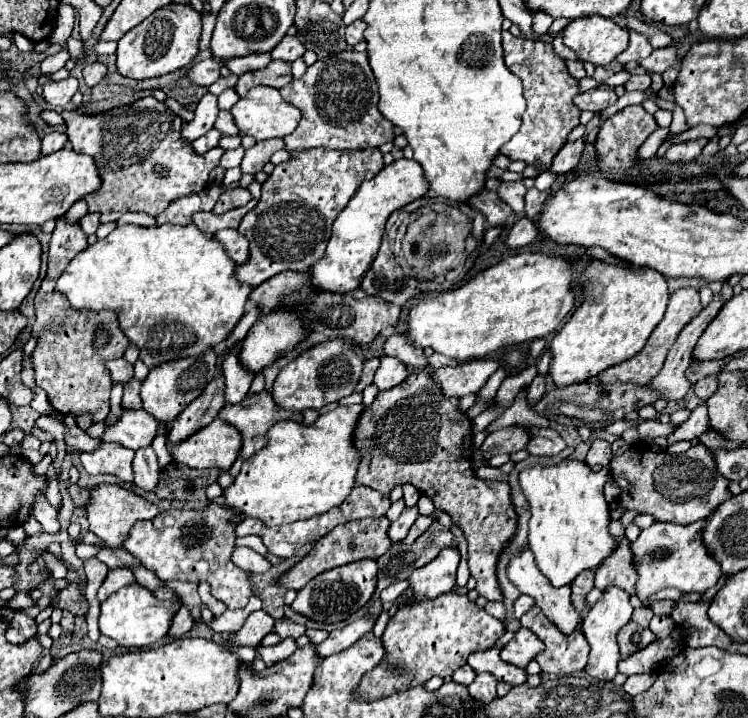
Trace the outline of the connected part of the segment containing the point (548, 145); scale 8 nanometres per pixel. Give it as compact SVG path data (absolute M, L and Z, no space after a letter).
M502 31L504 61L512 73L516 73L524 83L524 97L528 107L522 115L520 131L502 147L502 153L512 161L522 159L528 165L540 161L542 171L548 169L552 157L566 143L568 133L580 123L580 109L574 107L572 99L580 93L578 81L568 73L564 59L554 53L550 43L524 41L524 37L514 37L510 31Z

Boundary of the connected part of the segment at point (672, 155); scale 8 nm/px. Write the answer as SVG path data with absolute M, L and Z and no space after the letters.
M696 139L696 141L686 141L686 143L678 143L678 145L670 145L670 149L666 151L664 159L668 163L678 163L678 161L692 161L700 157L702 147L706 145L706 139Z

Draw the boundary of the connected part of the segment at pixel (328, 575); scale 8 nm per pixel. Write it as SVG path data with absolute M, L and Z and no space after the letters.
M362 559L356 563L348 563L344 567L336 567L332 571L324 571L314 577L306 587L302 587L292 603L292 609L322 623L336 623L350 617L354 611L366 605L376 589L376 561Z

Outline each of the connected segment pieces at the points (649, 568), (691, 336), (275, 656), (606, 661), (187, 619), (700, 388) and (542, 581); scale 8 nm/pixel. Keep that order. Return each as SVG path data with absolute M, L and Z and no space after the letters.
M654 521L648 529L640 533L640 537L630 543L634 555L634 569L638 571L636 581L636 597L642 601L644 607L650 607L650 595L674 587L680 593L704 593L706 589L714 587L722 577L720 565L708 555L700 541L700 531L704 521L696 521L692 525L676 525L676 523L658 523Z
M714 295L712 303L694 319L690 321L684 331L680 333L678 341L672 345L672 351L666 357L666 363L662 371L652 379L650 389L656 393L662 393L664 399L676 399L680 401L686 391L690 389L690 381L686 379L686 369L692 361L692 347L696 345L696 339L700 339L700 333L706 329L706 325L716 317L716 313L722 309L724 299L720 295Z
M286 637L286 639L282 639L278 645L272 645L272 647L262 647L262 645L260 645L258 651L260 651L264 663L266 663L266 665L272 665L272 663L276 663L276 661L282 661L282 659L290 657L292 651L296 651L296 639L294 639L294 637Z
M608 587L600 601L590 609L590 613L586 615L584 623L582 623L582 629L584 629L584 635L590 643L590 655L588 655L588 665L586 665L586 673L594 679L600 679L600 681L612 681L618 673L618 661L620 661L620 655L618 655L618 643L616 643L616 633L622 625L626 625L632 617L632 605L628 603L630 595L624 591L624 589L618 589L618 587Z
M182 607L178 611L178 615L174 615L174 621L172 621L172 627L170 627L168 633L172 637L182 637L184 633L188 633L192 629L192 625L194 625L194 617L192 617L190 609L188 607Z
M708 375L708 377L702 377L696 385L694 385L694 393L700 397L700 399L708 399L714 391L716 391L718 383L716 383L716 377L714 375Z
M522 547L516 555L512 555L508 567L506 567L508 579L526 595L530 595L538 607L544 611L544 615L562 631L572 633L580 621L578 611L570 603L570 587L564 585L556 589L550 585L548 577L540 573L540 569L534 563L530 547Z

